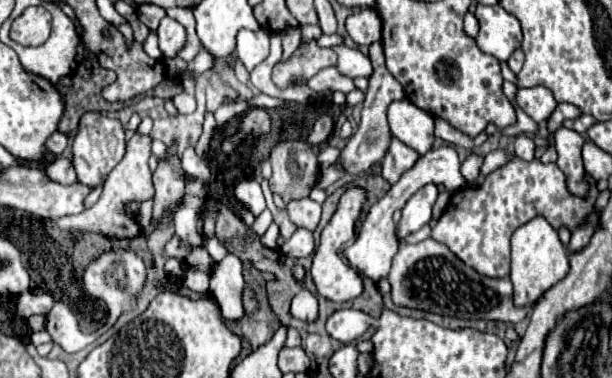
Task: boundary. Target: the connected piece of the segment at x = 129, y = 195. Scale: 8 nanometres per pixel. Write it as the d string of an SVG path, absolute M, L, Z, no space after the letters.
M134 134L130 138L130 142L126 144L126 156L122 158L122 162L108 174L106 182L104 182L104 190L100 200L80 212L80 214L72 214L72 216L62 216L56 220L56 224L62 230L72 230L72 232L96 232L96 234L106 234L106 236L124 236L124 238L134 238L140 230L138 224L132 216L128 216L124 212L126 202L130 200L146 200L154 196L154 186L152 186L152 172L148 168L148 158L150 158L150 136L138 136Z

